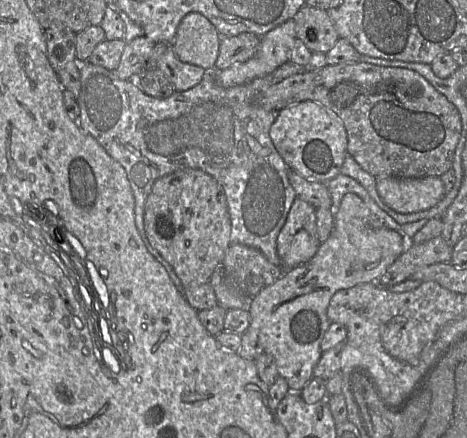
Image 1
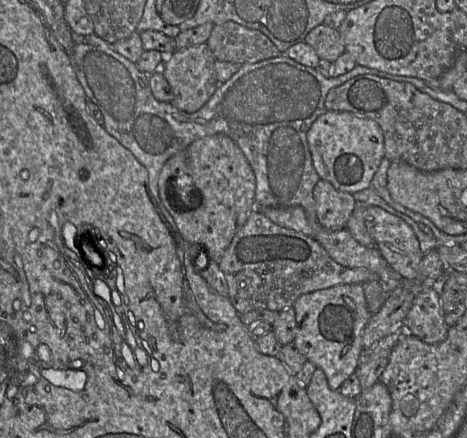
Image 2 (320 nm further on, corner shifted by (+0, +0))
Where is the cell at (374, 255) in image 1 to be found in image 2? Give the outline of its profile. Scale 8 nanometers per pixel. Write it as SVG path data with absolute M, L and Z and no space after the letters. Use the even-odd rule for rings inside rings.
M363 284L336 285L301 295L292 306L297 322L293 340L296 348L317 368L321 369L332 390L354 375L364 358L362 336L371 318L366 304Z

